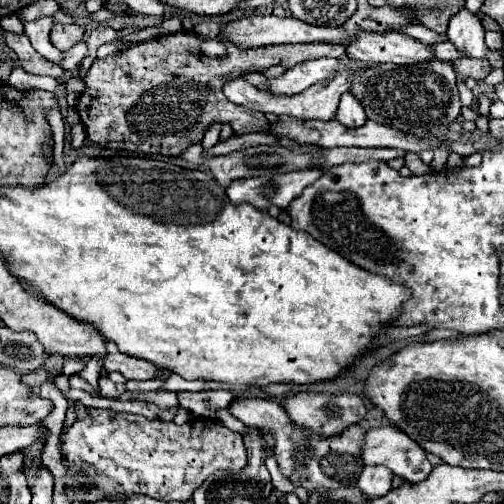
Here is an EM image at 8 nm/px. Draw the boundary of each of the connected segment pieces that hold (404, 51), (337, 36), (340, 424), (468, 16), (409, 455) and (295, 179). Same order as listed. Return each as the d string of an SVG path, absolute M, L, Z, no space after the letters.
M401 32L361 34L347 44L347 56L365 64L417 64L433 60L433 48Z
M247 16L233 22L227 22L219 36L239 48L259 48L259 46L273 46L273 44L295 44L295 42L341 42L347 38L347 32L343 28L323 28L323 26L311 26L305 24L293 16L277 18L277 16Z
M297 392L283 400L289 420L299 428L309 428L311 432L321 432L321 436L339 436L345 428L361 422L365 418L365 404L355 394L325 394L325 392Z
M461 8L461 12L449 20L449 40L469 58L485 58L487 46L483 42L483 34L485 30L477 14L471 14L467 8Z
M393 426L369 430L361 456L365 464L383 464L399 478L413 484L425 480L433 470L427 460L427 452L405 432Z
M305 170L305 172L289 172L289 174L275 174L271 180L269 176L255 176L255 178L241 178L241 180L235 180L233 184L229 184L229 188L225 190L231 204L233 206L239 206L243 202L247 204L253 204L255 208L269 208L271 204L279 206L279 208L287 208L289 202L293 198L297 198L305 186L313 184L317 178L321 176L321 170Z

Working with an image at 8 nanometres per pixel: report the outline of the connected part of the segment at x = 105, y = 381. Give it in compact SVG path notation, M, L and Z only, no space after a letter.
M107 376L99 378L99 388L103 396L121 396L125 392L125 384L115 384Z

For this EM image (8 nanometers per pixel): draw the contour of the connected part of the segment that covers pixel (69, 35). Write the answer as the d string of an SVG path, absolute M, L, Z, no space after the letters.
M53 24L49 40L51 40L51 44L55 48L65 52L83 38L83 32L85 30L81 26L77 26L77 24Z

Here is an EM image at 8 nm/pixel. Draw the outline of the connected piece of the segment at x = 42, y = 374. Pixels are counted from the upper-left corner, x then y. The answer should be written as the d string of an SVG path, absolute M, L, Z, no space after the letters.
M41 369L39 371L37 371L36 373L29 373L26 375L23 375L21 377L21 380L24 384L34 388L34 389L39 389L39 387L41 386L41 384L43 384L43 382L46 382L48 380L48 376L47 376L47 372L45 369Z

